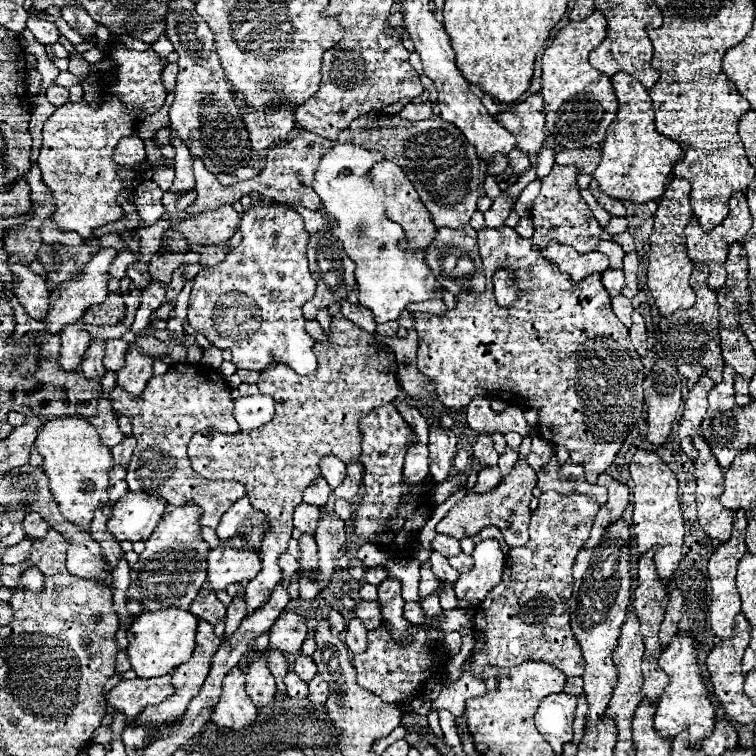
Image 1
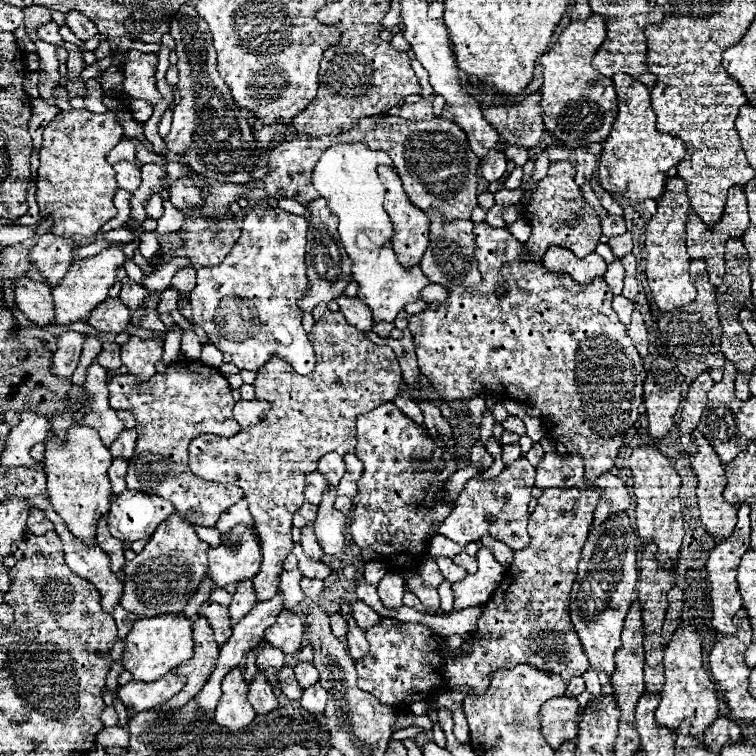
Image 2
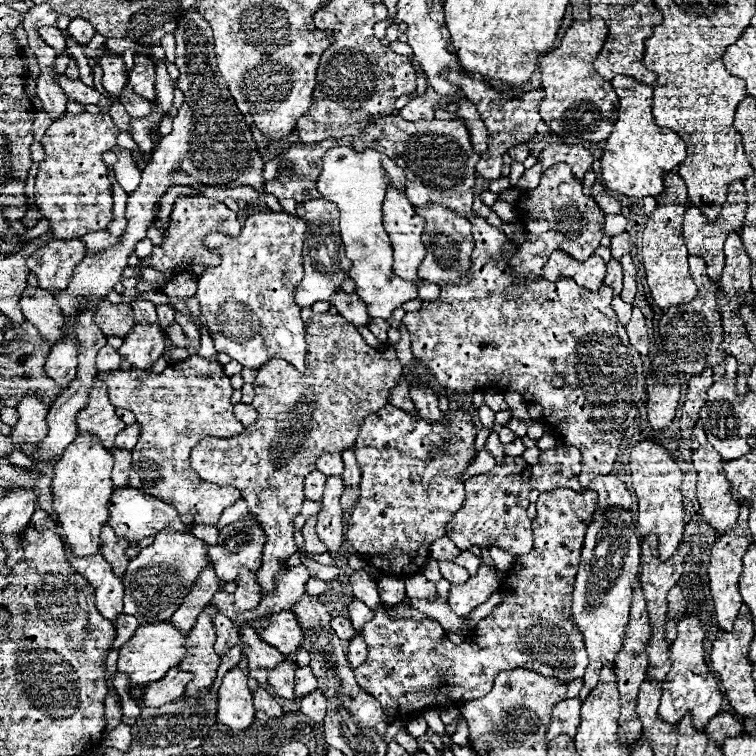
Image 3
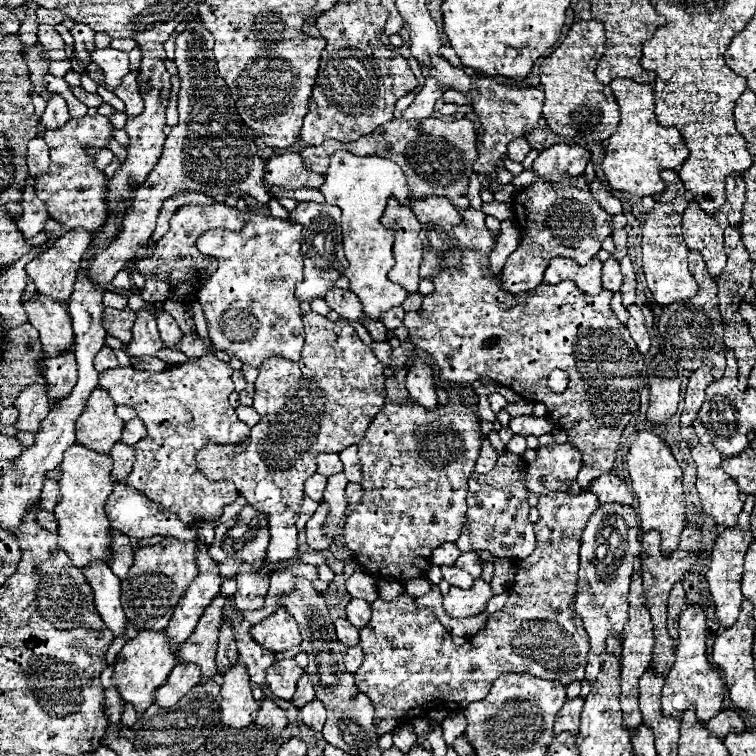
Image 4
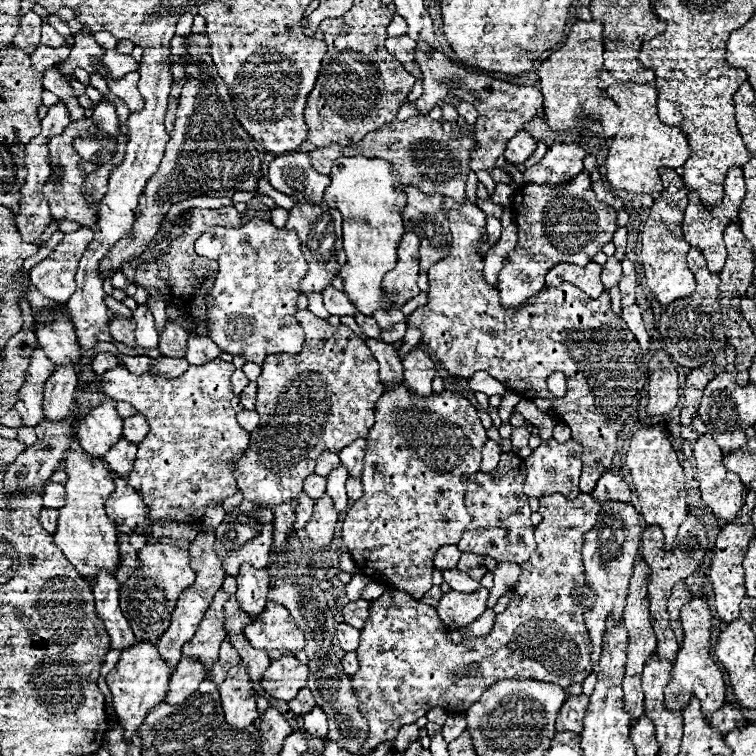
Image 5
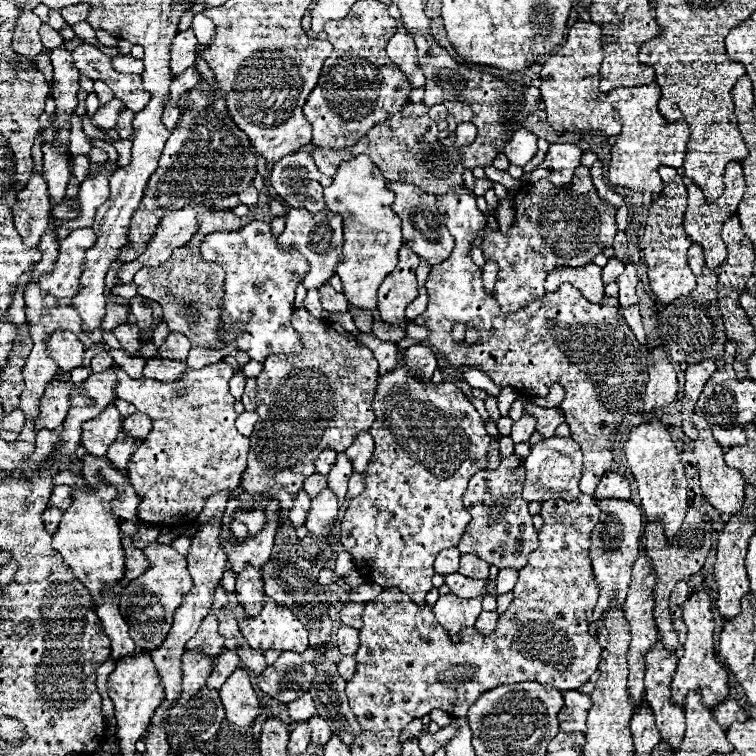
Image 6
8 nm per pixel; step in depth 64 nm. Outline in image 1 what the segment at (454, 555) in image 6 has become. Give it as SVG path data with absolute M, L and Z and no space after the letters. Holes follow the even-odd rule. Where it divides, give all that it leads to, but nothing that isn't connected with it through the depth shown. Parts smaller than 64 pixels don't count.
M436 534L436 538L432 540L432 550L444 554L446 558L462 552L460 550L460 540L456 540L452 536L446 536L446 534Z

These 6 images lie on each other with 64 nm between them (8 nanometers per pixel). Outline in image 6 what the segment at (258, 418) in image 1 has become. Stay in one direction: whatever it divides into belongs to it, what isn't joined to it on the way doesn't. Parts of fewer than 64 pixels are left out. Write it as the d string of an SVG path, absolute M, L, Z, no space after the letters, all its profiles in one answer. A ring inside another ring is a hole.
M242 412L242 414L236 418L236 428L238 428L240 434L250 436L256 422L258 422L258 414L256 414L256 412Z

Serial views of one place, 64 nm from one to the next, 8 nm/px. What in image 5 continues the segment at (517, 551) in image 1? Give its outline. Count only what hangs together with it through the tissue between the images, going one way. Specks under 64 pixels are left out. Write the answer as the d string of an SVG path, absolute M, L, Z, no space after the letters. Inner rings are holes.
M580 492L574 500L562 494L550 494L540 498L538 512L542 514L542 522L534 530L538 548L532 552L528 562L520 564L520 578L512 588L508 608L502 614L496 614L490 634L466 636L460 644L452 644L450 633L446 632L444 624L436 616L436 608L420 604L418 600L410 598L410 594L400 590L384 592L380 598L370 602L370 618L366 620L364 632L360 630L360 646L356 650L360 670L352 676L352 688L358 700L364 704L364 716L368 718L370 726L370 736L362 748L364 752L376 750L376 746L384 740L394 742L402 726L416 722L420 716L426 716L430 708L466 712L470 704L478 702L478 698L482 698L482 694L502 678L532 678L568 688L576 682L584 682L590 676L592 642L584 626L582 606L590 606L592 592L584 582L582 546L584 532L594 526L600 504L584 492Z

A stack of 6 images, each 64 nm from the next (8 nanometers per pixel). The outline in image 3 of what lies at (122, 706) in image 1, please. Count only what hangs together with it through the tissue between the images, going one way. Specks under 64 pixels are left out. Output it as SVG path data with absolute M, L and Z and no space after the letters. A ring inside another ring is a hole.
M174 666L166 672L166 678L144 686L144 690L138 696L138 706L140 708L158 708L168 702L174 702L182 696L182 692L190 680L192 680L190 672L182 672L178 666Z

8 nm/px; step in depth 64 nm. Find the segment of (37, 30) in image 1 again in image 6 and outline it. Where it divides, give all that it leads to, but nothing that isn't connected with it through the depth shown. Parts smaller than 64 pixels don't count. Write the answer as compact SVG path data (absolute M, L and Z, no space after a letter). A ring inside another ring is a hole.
M48 24L40 26L40 38L42 38L44 48L48 48L48 50L54 50L54 48L58 48L58 46L64 44L64 38L54 28L50 28Z

